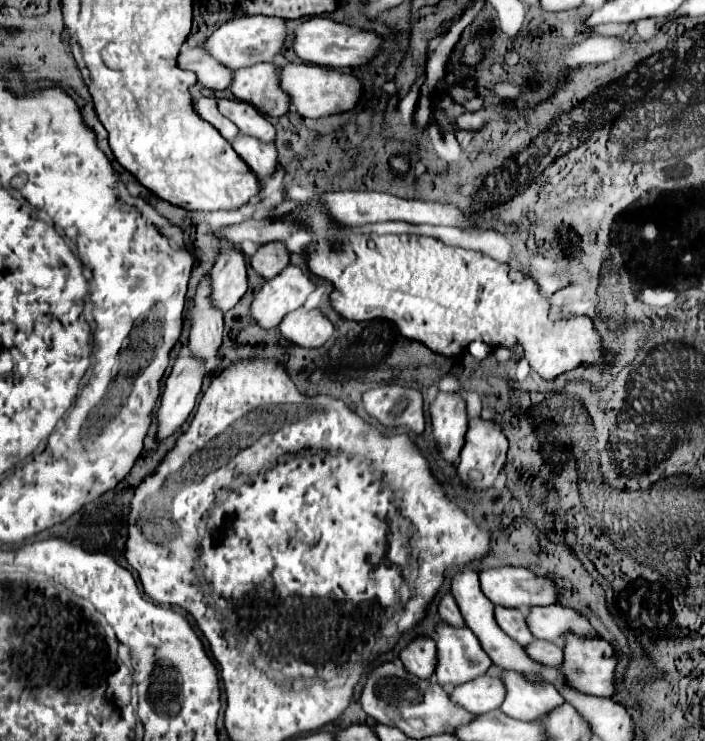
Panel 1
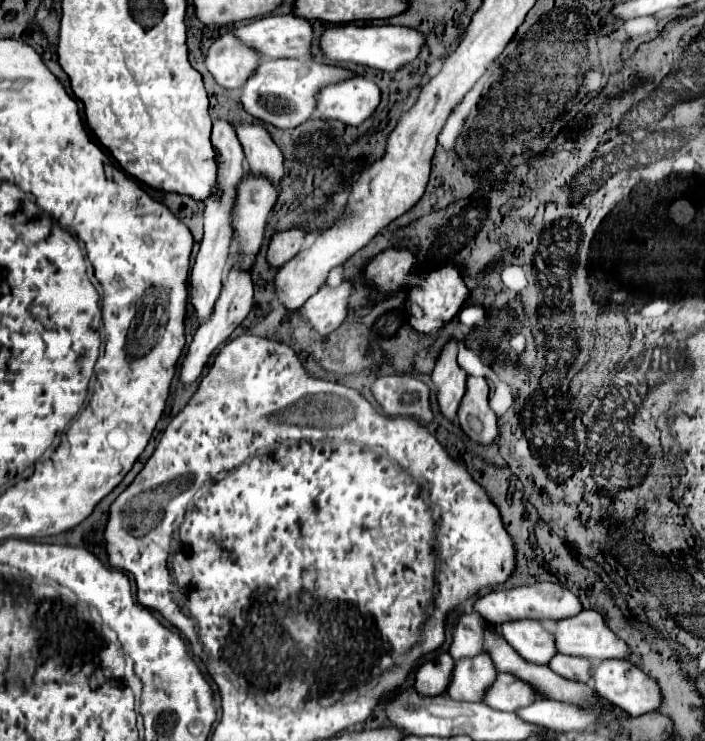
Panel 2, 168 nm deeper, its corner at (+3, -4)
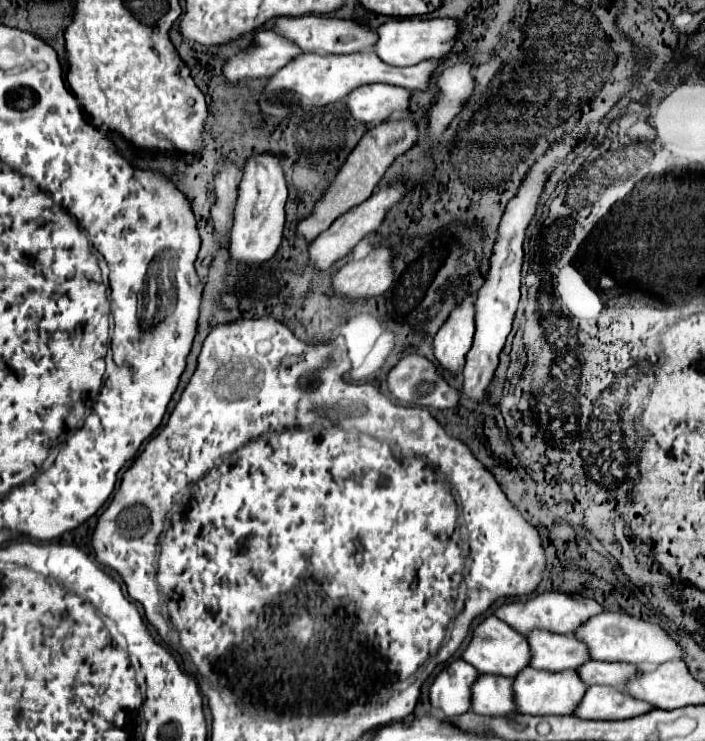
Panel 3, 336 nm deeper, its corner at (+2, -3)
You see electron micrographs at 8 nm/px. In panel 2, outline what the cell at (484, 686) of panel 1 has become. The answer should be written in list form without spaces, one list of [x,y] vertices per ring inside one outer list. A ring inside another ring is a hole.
[[[498,673],[496,683],[486,691],[484,703],[498,711],[518,711],[544,699],[534,685],[518,679],[512,673]]]

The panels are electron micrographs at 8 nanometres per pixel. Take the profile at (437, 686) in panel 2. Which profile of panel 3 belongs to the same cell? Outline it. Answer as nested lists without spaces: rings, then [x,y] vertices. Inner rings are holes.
[[[457,658],[447,664],[429,688],[429,700],[433,708],[439,708],[447,718],[459,716],[469,710],[471,684],[477,678],[477,670],[465,660]]]

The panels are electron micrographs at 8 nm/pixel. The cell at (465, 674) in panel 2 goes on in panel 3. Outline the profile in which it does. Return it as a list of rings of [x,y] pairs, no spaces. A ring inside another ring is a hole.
[[[479,674],[471,686],[471,710],[485,716],[515,714],[513,704],[513,678],[503,678],[497,674]]]

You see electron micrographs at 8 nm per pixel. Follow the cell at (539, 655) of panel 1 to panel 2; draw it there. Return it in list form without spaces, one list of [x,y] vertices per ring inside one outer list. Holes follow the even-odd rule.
[[[558,653],[550,665],[554,669],[554,673],[562,675],[564,679],[574,679],[574,681],[582,681],[582,683],[590,683],[592,679],[592,661],[584,659],[584,657],[570,657],[570,655],[562,655]]]

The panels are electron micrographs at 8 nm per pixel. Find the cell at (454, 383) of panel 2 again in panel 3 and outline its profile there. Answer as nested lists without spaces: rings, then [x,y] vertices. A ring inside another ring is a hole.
[[[467,296],[461,306],[457,306],[447,322],[439,328],[439,332],[433,338],[433,354],[439,362],[439,366],[449,374],[457,376],[465,364],[465,356],[473,342],[475,332],[475,308],[473,298]]]

